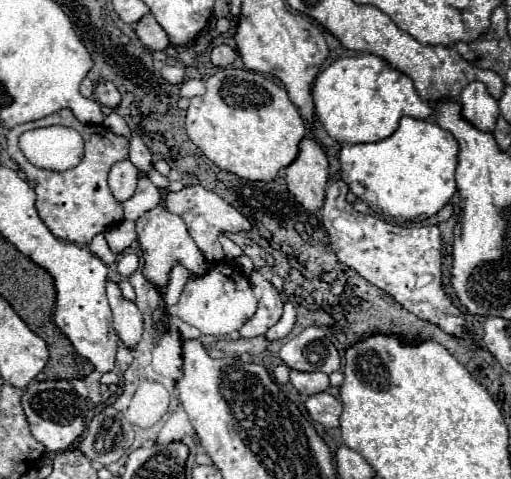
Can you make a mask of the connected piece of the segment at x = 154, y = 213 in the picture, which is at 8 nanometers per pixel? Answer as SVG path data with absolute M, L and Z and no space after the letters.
M160 189L160 203L146 211L138 221L136 221L136 233L138 233L138 241L140 241L140 247L142 247L142 253L144 253L144 275L150 283L154 283L156 287L164 287L168 285L168 279L170 279L170 269L180 263L184 265L186 269L190 269L192 273L196 275L202 275L210 269L210 265L204 261L204 255L202 251L196 247L196 243L192 241L192 237L188 235L188 229L186 229L186 223L182 221L180 215L174 215L170 211L166 211L166 195L168 195L168 189Z

